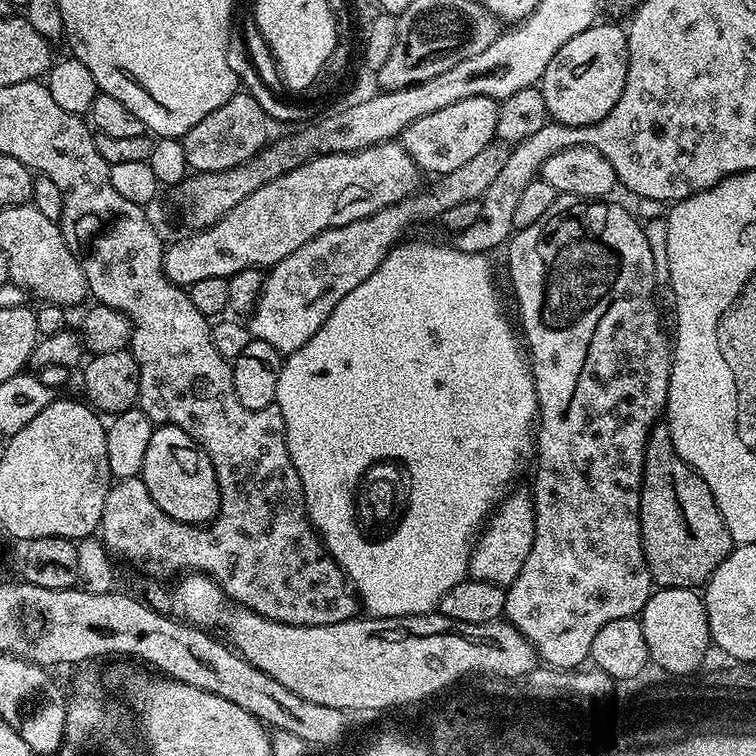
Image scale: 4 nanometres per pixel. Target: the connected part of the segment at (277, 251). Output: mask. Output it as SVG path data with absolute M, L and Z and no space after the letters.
M388 140L385 144L375 144L369 148L360 148L356 152L326 152L319 156L313 156L311 160L308 160L304 164L297 164L296 167L292 168L286 174L282 174L278 178L274 178L270 182L258 186L258 190L254 190L254 194L242 198L242 202L238 202L238 206L234 206L234 210L227 212L218 223L212 224L208 228L193 231L191 234L188 234L192 236L178 241L177 244L169 243L164 250L164 273L168 275L170 282L187 286L198 282L202 278L230 277L247 268L271 269L273 264L282 262L282 258L286 258L286 254L294 254L294 250L298 250L298 246L306 246L306 242L310 242L310 238L314 238L331 228L346 226L350 222L358 222L362 218L370 218L374 214L378 214L378 210L408 199L413 192L421 187L420 179L422 179L420 167L412 161L410 154L406 154L403 143L397 142L396 140Z

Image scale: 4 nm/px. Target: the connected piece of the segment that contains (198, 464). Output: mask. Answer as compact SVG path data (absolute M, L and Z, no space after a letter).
M173 424L153 427L138 479L158 502L158 510L183 524L207 526L220 511L220 487L210 458L193 436Z

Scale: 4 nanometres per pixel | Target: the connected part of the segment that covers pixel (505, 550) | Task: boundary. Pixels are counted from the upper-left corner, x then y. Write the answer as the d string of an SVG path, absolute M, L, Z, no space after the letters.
M509 491L496 505L472 545L472 553L468 559L468 576L473 580L490 582L507 589L514 582L514 578L522 574L526 558L530 558L530 550L534 546L535 525L536 505L531 495L527 491Z

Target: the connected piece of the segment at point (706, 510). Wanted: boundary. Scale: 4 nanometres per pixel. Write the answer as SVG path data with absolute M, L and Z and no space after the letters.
M664 422L653 424L651 432L648 433L648 441L644 447L644 477L640 483L640 537L644 547L644 561L648 564L648 573L652 575L653 585L662 588L695 588L707 584L708 579L718 570L718 566L732 552L734 541L732 535L726 530L722 514L714 502L714 494L710 494L710 486L706 486L704 479L688 465L683 458L674 450L674 442L668 433L668 425Z

